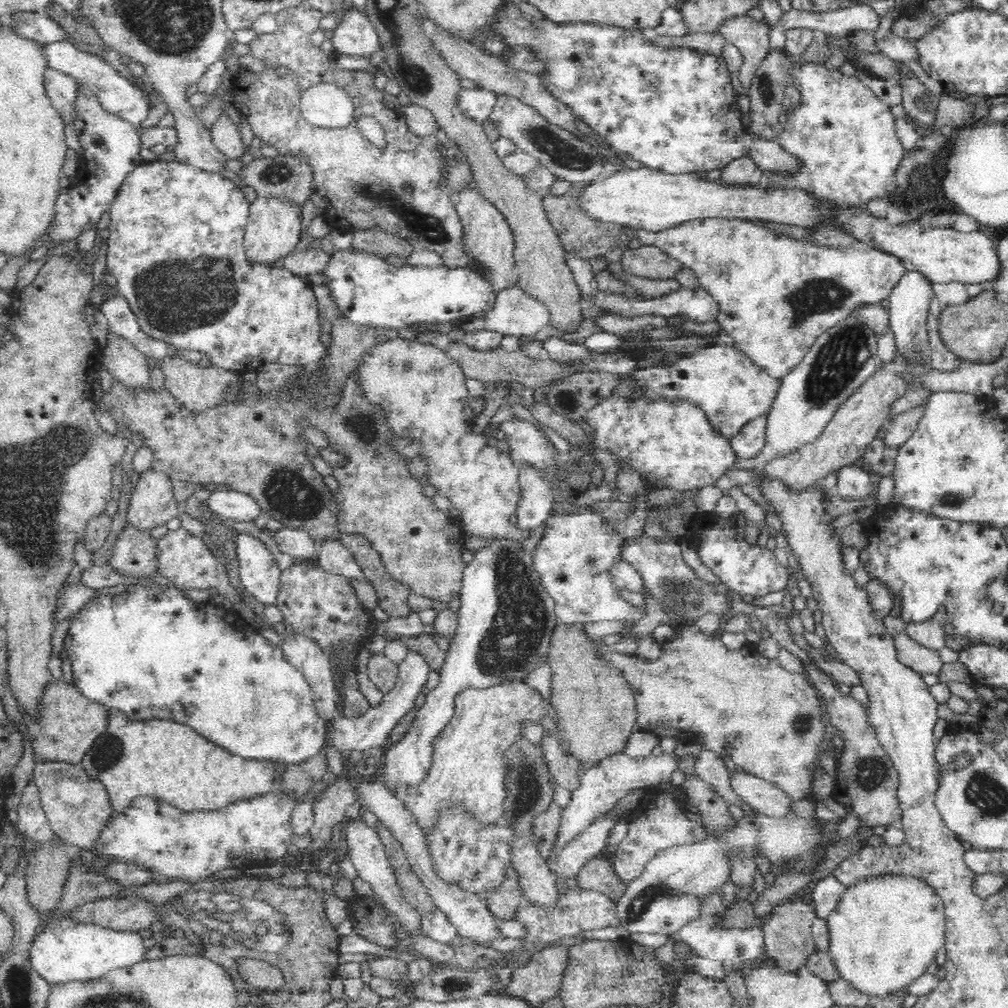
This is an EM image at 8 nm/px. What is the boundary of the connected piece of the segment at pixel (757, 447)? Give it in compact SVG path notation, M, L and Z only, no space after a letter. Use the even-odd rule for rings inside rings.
M760 414L756 420L750 420L732 438L731 445L738 458L756 458L766 444L767 414Z

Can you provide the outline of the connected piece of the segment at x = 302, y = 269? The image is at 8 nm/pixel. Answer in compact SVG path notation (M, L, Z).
M315 244L299 251L291 250L281 258L281 261L287 270L307 277L310 274L324 274L324 266L329 256L318 244Z

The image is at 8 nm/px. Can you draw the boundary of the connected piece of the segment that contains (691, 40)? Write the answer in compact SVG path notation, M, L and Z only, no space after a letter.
M642 29L644 35L648 35L654 43L668 46L688 46L698 49L704 53L712 53L716 56L721 56L721 48L727 40L724 40L719 33L695 32L686 33L682 36L669 36L661 34L658 29Z

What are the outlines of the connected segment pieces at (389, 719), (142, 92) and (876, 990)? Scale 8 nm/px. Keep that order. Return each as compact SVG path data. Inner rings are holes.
M409 650L407 658L398 665L399 676L395 688L392 688L378 706L370 707L362 716L356 718L334 718L327 723L325 735L323 736L323 750L334 749L340 755L349 754L352 751L364 752L368 748L378 748L385 744L390 732L398 722L415 707L416 698L422 693L422 689L428 684L428 674L431 668L425 662L423 656Z
M62 40L62 42L44 45L44 53L48 59L48 66L75 78L81 86L85 86L108 114L118 116L132 124L136 129L141 129L142 122L148 116L152 100L148 91L141 87L138 82L130 82L116 68L106 64L102 57L80 50L70 41Z
M904 873L868 875L845 887L840 902L828 915L829 953L839 976L870 996L884 996L907 988L918 975L924 974L945 941L946 907L936 889L924 879Z

